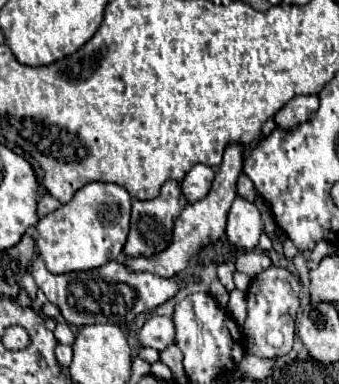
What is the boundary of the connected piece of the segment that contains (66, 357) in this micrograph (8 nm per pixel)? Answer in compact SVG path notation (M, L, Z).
M57 344L55 348L55 354L57 354L57 362L67 368L71 364L71 346L65 346L65 344Z

